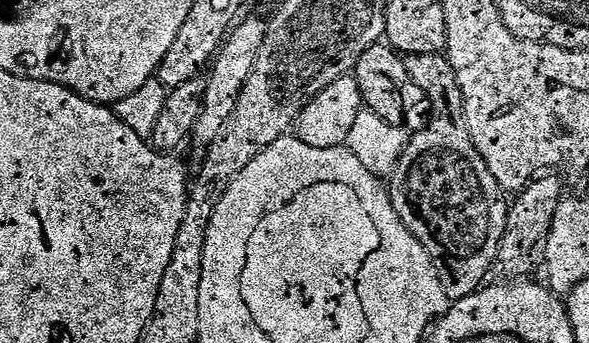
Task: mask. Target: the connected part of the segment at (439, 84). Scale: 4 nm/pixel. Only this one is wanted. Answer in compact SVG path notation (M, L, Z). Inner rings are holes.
M408 53L404 60L416 87L430 98L432 116L425 128L409 138L406 150L402 152L398 168L388 185L390 201L398 218L408 227L410 237L423 250L434 249L434 253L438 253L438 249L442 249L442 257L446 257L450 265L474 265L493 270L502 242L508 197L496 183L492 171L488 171L488 163L484 163L480 151L476 151L476 143L472 143L462 110L462 92L456 71L452 71L452 63L442 53Z

